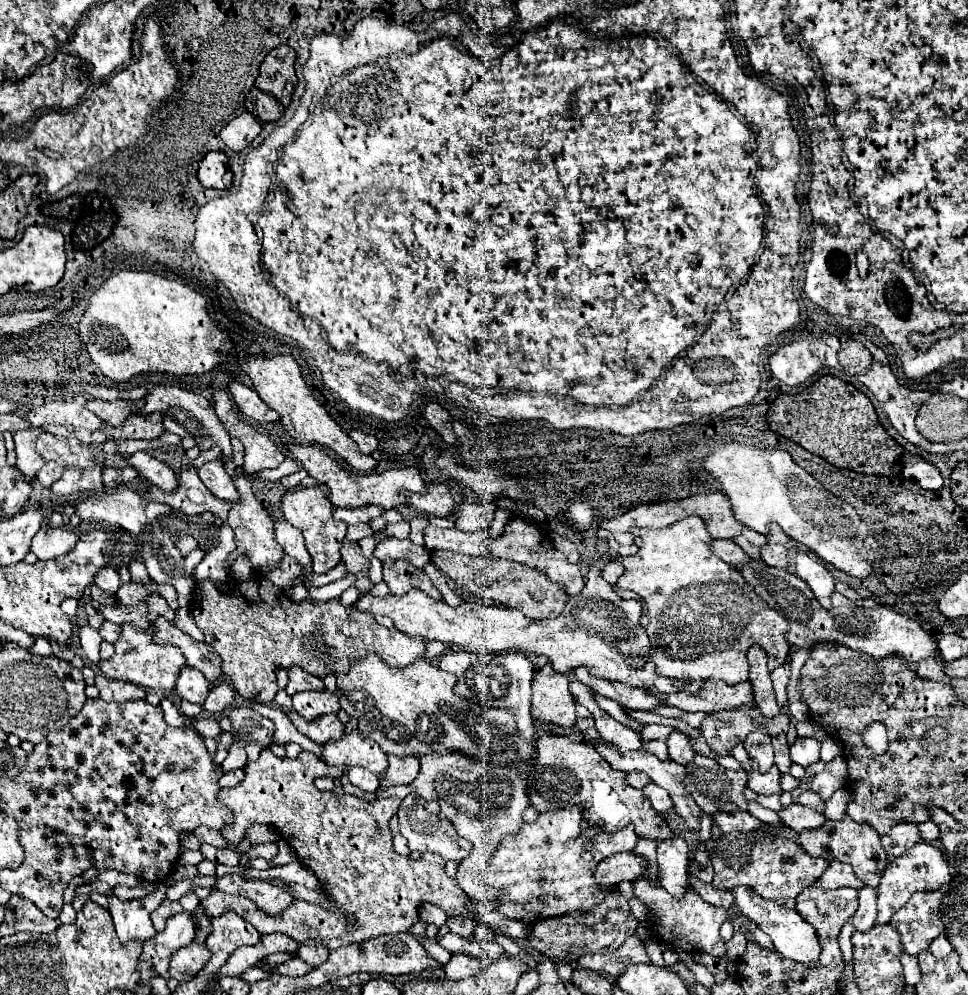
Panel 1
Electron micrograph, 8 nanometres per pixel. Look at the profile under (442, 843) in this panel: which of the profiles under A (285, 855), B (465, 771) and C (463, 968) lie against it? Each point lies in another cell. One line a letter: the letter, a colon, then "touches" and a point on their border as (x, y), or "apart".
A: apart
B: touches (443, 814)
C: apart

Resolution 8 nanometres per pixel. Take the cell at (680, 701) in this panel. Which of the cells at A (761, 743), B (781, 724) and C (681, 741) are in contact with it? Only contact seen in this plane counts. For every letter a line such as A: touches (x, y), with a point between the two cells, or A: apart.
A: apart
B: touches (729, 707)
C: apart

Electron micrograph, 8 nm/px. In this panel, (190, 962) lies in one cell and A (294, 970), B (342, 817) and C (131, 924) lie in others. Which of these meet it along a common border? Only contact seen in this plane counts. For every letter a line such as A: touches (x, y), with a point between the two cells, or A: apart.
A: apart
B: touches (205, 911)
C: apart

